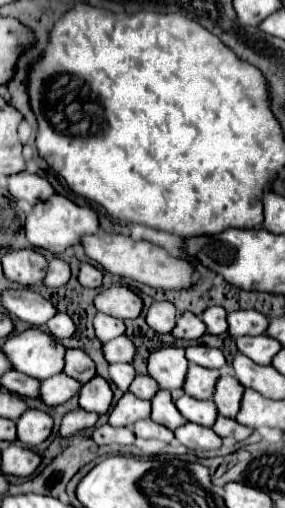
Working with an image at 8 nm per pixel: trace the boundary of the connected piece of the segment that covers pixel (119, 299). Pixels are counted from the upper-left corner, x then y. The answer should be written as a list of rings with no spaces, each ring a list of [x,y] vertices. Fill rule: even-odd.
[[[114,285],[96,295],[94,305],[100,313],[118,317],[118,319],[136,319],[142,313],[142,299],[130,291],[126,285]]]

